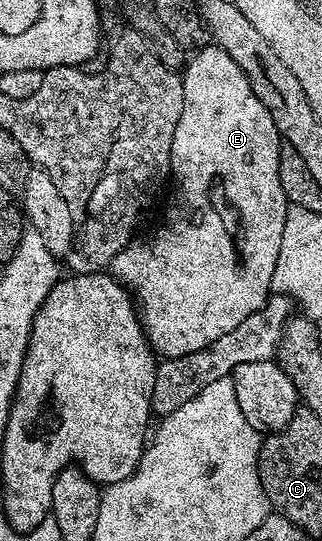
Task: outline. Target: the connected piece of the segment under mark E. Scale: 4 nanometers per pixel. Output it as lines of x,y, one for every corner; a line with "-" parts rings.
213,43
202,46
193,54
194,57
186,65
186,73
181,74
182,86
184,87
184,111
180,115
180,123
176,123
176,135
172,135
172,155
170,156
170,167
173,180
178,180
178,189
186,201
178,201
166,213
162,226
151,235
147,241
135,239
130,242
120,255
112,259
109,272
119,283
126,286
136,298
137,308
140,310
142,330
150,341
150,347
159,358
179,357
188,355
192,351
200,351
220,335
228,335
248,319
272,296
274,284
272,275
276,271
276,259
280,255
280,239
284,239
284,219
288,202
284,195
284,187
280,187
280,151
284,144
282,136
278,133
276,123
272,123
272,115
268,115
268,107
256,99
244,71
236,67
232,55
224,51
219,45

